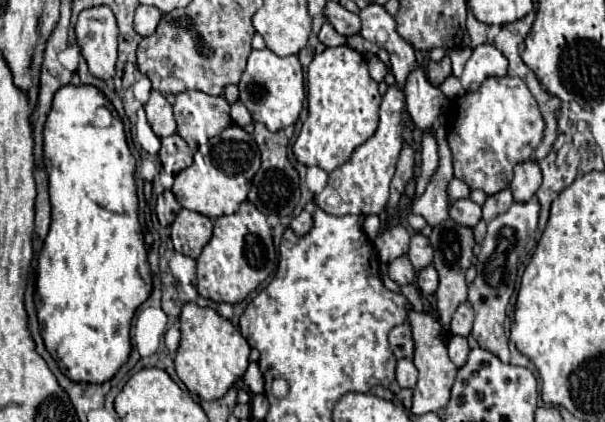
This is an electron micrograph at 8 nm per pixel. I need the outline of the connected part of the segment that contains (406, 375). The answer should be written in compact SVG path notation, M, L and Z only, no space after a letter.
M399 359L397 361L397 383L401 387L409 387L413 389L417 383L417 369L413 365L413 361L409 359Z

